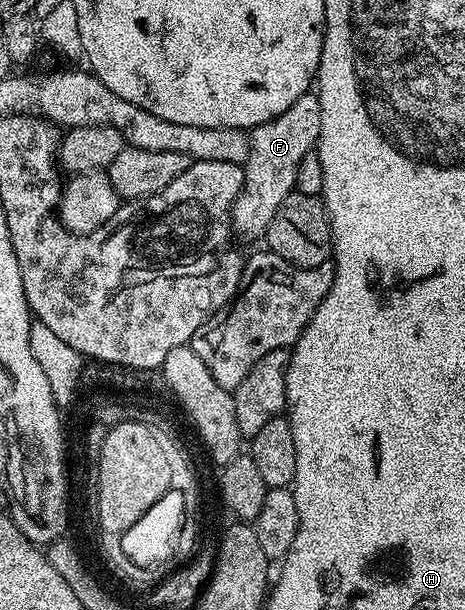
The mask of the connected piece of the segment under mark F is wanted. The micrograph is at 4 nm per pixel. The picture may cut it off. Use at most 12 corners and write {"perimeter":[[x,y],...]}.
{"perimeter":[[315,93],[256,127],[231,229],[265,233],[316,145]]}

